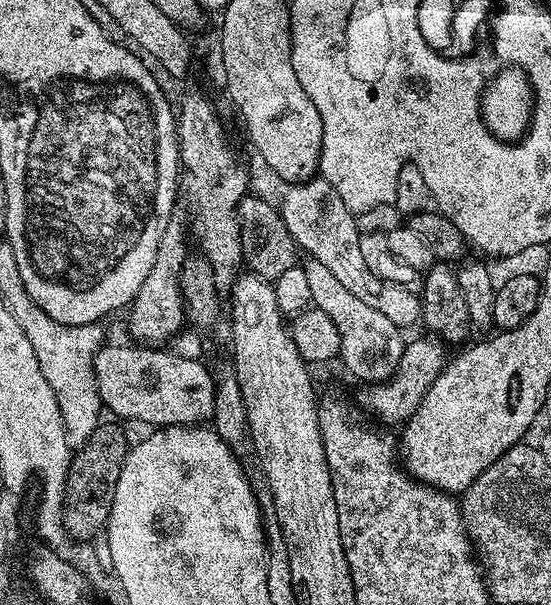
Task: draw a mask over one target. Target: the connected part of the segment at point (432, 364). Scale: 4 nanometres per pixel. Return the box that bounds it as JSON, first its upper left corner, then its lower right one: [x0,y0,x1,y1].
[357,334,448,425]

